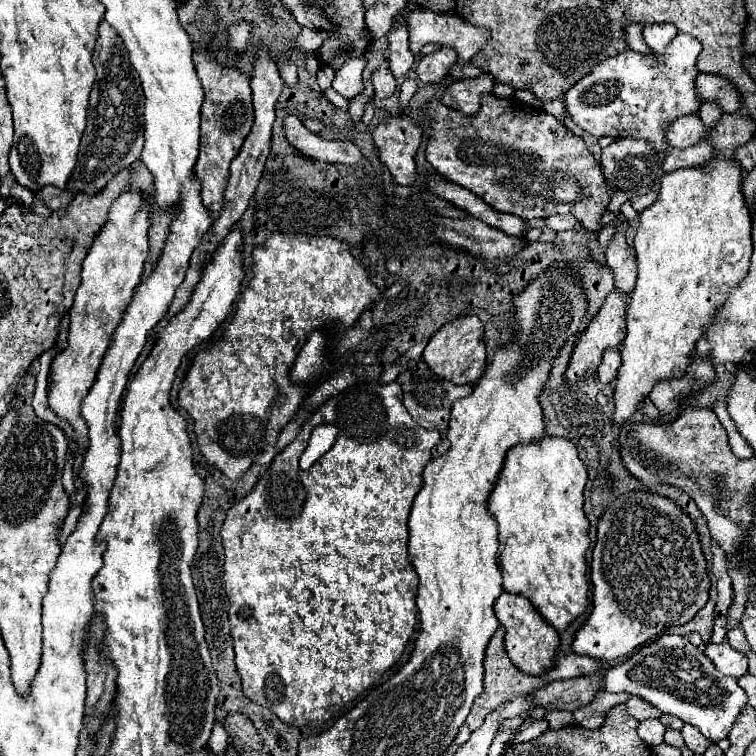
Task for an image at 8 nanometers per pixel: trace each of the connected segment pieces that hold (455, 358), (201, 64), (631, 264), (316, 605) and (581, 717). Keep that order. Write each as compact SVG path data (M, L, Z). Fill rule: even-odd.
M463 315L445 323L427 343L423 351L423 361L429 369L451 383L477 383L487 367L487 351L483 341L483 325L475 315Z
M195 53L193 61L205 91L205 101L201 105L201 147L195 163L195 177L201 183L201 201L211 213L211 219L217 221L223 209L223 193L227 189L229 165L241 151L241 145L253 125L251 87L249 79L241 71L231 67L219 67L207 55Z
M621 223L617 233L611 237L609 249L607 249L607 265L613 269L615 287L621 289L623 293L631 293L635 287L637 265L635 265L635 257L627 249L625 229L627 229L627 225Z
M357 383L347 387L345 391L337 393L335 397L329 397L301 427L299 435L293 441L293 447L285 447L271 463L271 467L261 475L257 485L249 495L245 495L239 503L235 503L225 517L221 537L225 547L225 591L229 597L229 627L231 637L235 643L235 663L237 671L243 683L245 697L253 699L253 703L259 703L267 707L273 715L277 715L283 723L295 725L295 727L319 727L327 723L333 715L337 715L345 705L353 703L357 695L361 695L365 689L369 689L389 667L393 667L409 641L409 637L415 631L417 623L417 585L419 577L415 569L411 567L407 559L407 517L413 505L413 499L417 491L421 489L421 475L423 467L431 461L431 449L441 441L439 431L435 429L423 429L417 427L417 423L411 419L407 409L403 407L401 399L401 387L399 383ZM319 423L333 423L341 429L335 445L311 465L309 471L299 469L299 457L305 451L305 443L309 441L309 433Z
M597 691L595 699L589 705L583 705L575 711L575 723L585 727L585 729L597 729L605 715L609 713L611 707L619 705L619 703L627 703L629 701L629 693L607 693L607 691Z

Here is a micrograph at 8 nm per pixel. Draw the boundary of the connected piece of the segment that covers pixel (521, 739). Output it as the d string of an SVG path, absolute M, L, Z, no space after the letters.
M525 719L521 727L517 727L515 737L507 743L507 747L513 747L515 743L525 743L531 741L535 737L539 737L543 731L547 731L547 721L533 721L533 719Z

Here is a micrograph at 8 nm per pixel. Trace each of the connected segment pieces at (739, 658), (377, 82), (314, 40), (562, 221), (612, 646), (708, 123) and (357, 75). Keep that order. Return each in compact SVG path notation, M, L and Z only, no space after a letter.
M723 641L721 645L713 645L709 643L705 647L705 655L715 663L715 667L729 677L743 677L749 671L749 659L739 653L737 649L733 649L727 641Z
M387 61L373 71L371 83L373 83L377 99L387 99L387 97L393 95L393 91L397 89L397 85L395 85L395 77L389 71L389 63Z
M301 29L297 41L295 41L295 47L305 51L305 53L311 53L311 51L317 51L321 47L323 42L333 33L330 31L311 31L311 29Z
M555 215L545 219L545 227L553 231L567 231L567 229L579 229L581 223L573 215Z
M627 493L627 495L621 495L617 497L609 507L607 511L603 513L603 517L599 519L599 525L597 525L597 543L593 547L593 559L591 559L591 583L593 583L593 589L595 589L595 595L593 595L593 609L587 617L587 621L583 623L583 627L575 633L575 639L573 639L573 651L577 655L587 655L591 659L597 659L597 661L613 661L617 657L625 657L625 655L631 655L635 647L643 645L645 641L649 641L651 637L655 635L661 635L677 625L685 625L689 623L695 613L705 605L705 601L709 599L709 577L707 577L707 563L705 563L705 557L703 557L703 551L701 551L701 545L699 545L699 535L695 531L695 525L693 521L669 499L665 497L659 497L659 495L649 495L649 493Z
M703 103L699 109L699 117L707 131L713 131L717 127L721 115L723 115L723 111L717 107L717 103Z
M365 57L359 59L349 59L347 63L341 65L341 69L335 73L333 79L333 89L347 97L353 99L359 93L363 93L363 69L365 69Z

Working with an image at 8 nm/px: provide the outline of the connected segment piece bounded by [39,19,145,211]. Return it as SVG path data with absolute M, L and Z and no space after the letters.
M105 19L99 25L99 39L93 49L93 67L97 71L97 77L89 97L87 129L79 145L73 177L67 189L63 191L57 187L43 187L39 193L39 199L53 211L63 209L71 203L69 199L71 187L83 193L97 193L113 179L115 173L133 165L143 151L145 123L143 123L143 89L139 83L139 75L127 59L127 51L125 45L121 43L121 37L113 31L113 27L105 23Z

